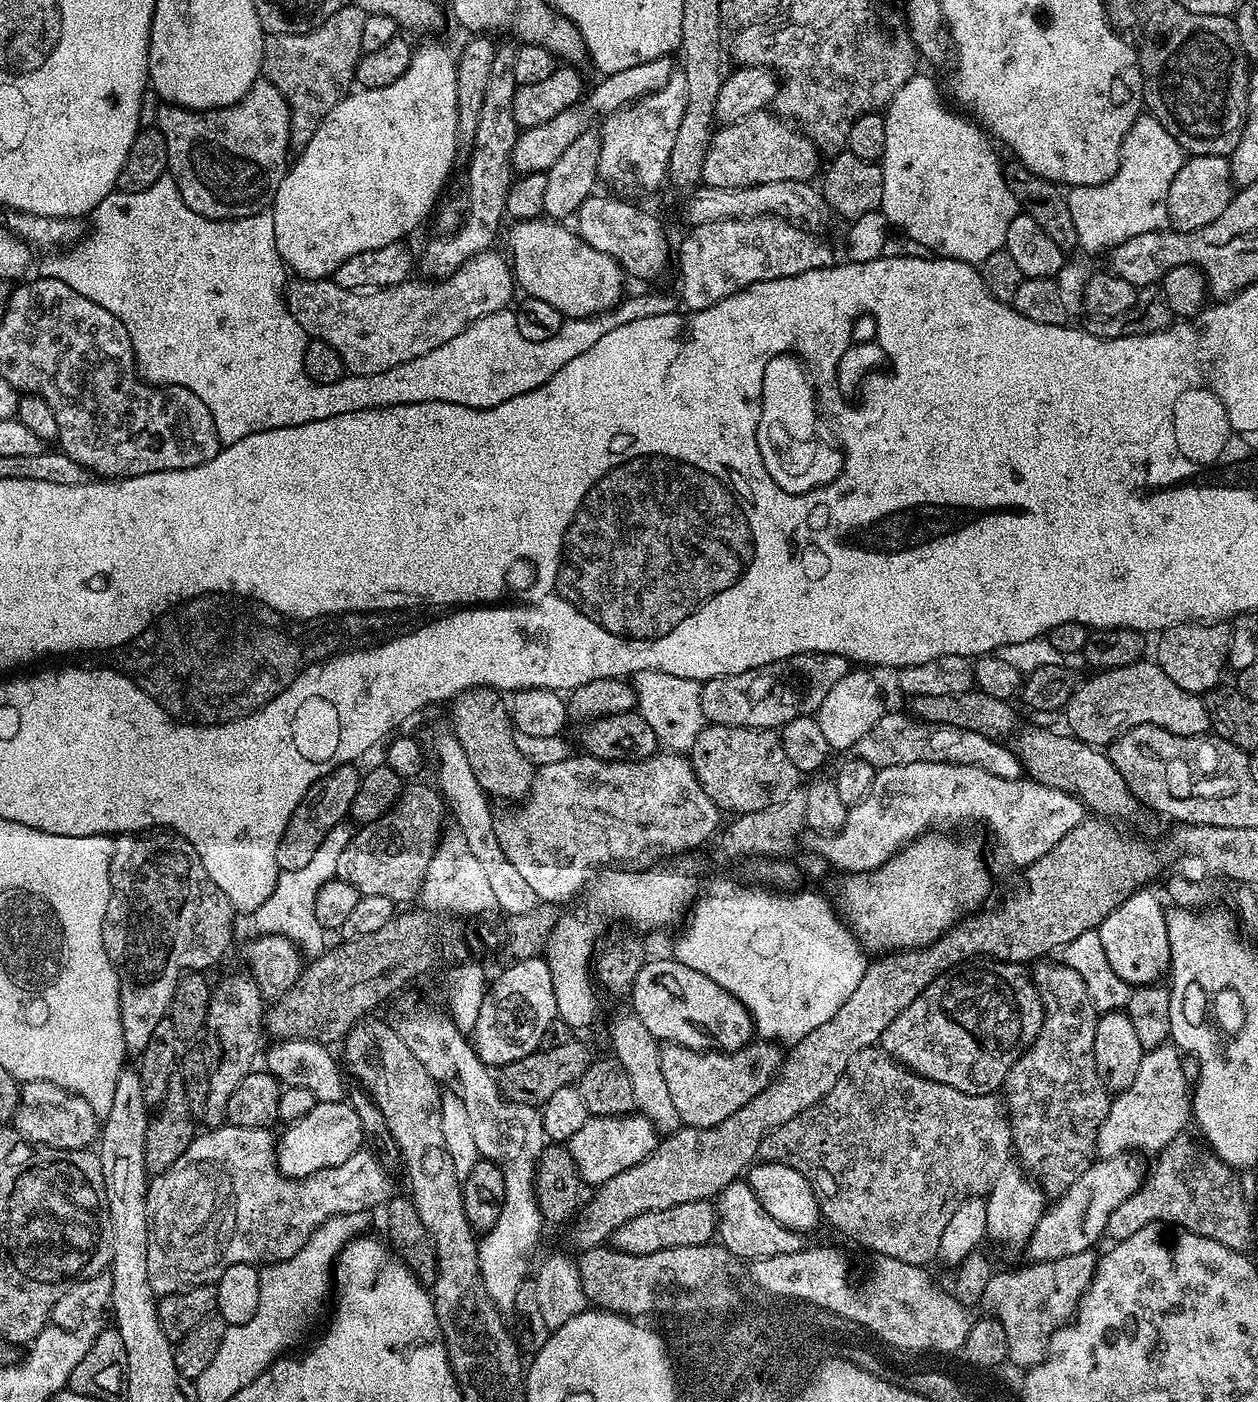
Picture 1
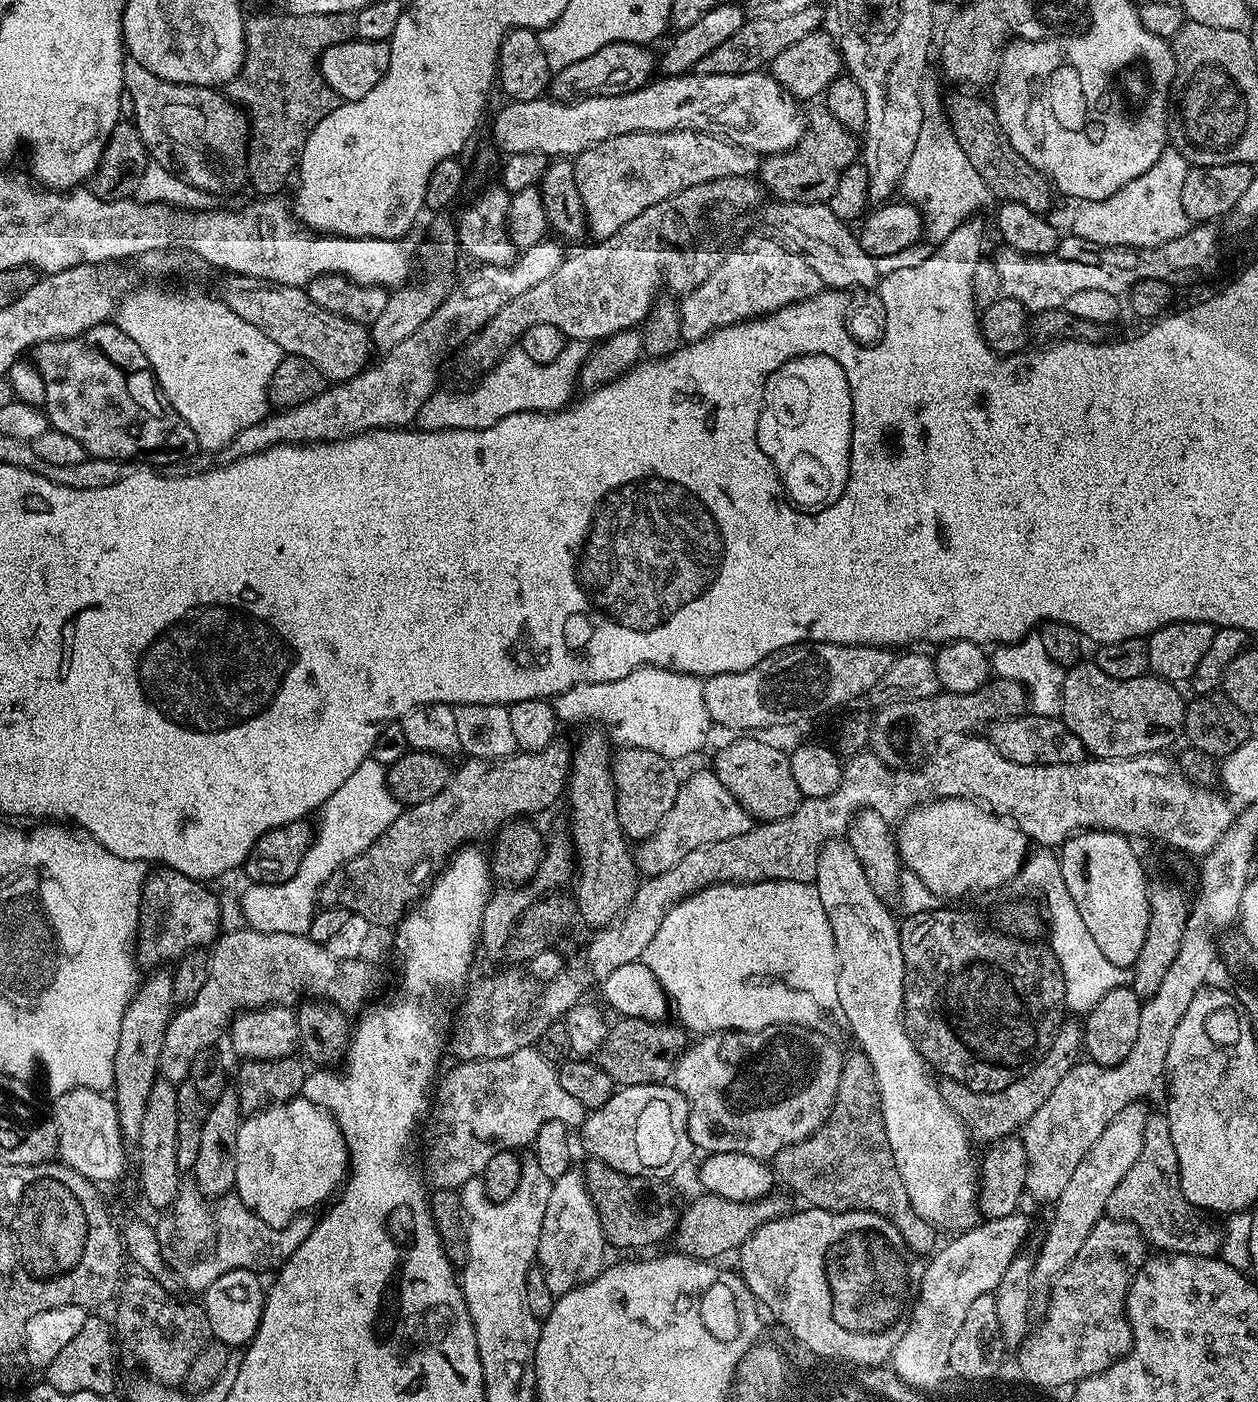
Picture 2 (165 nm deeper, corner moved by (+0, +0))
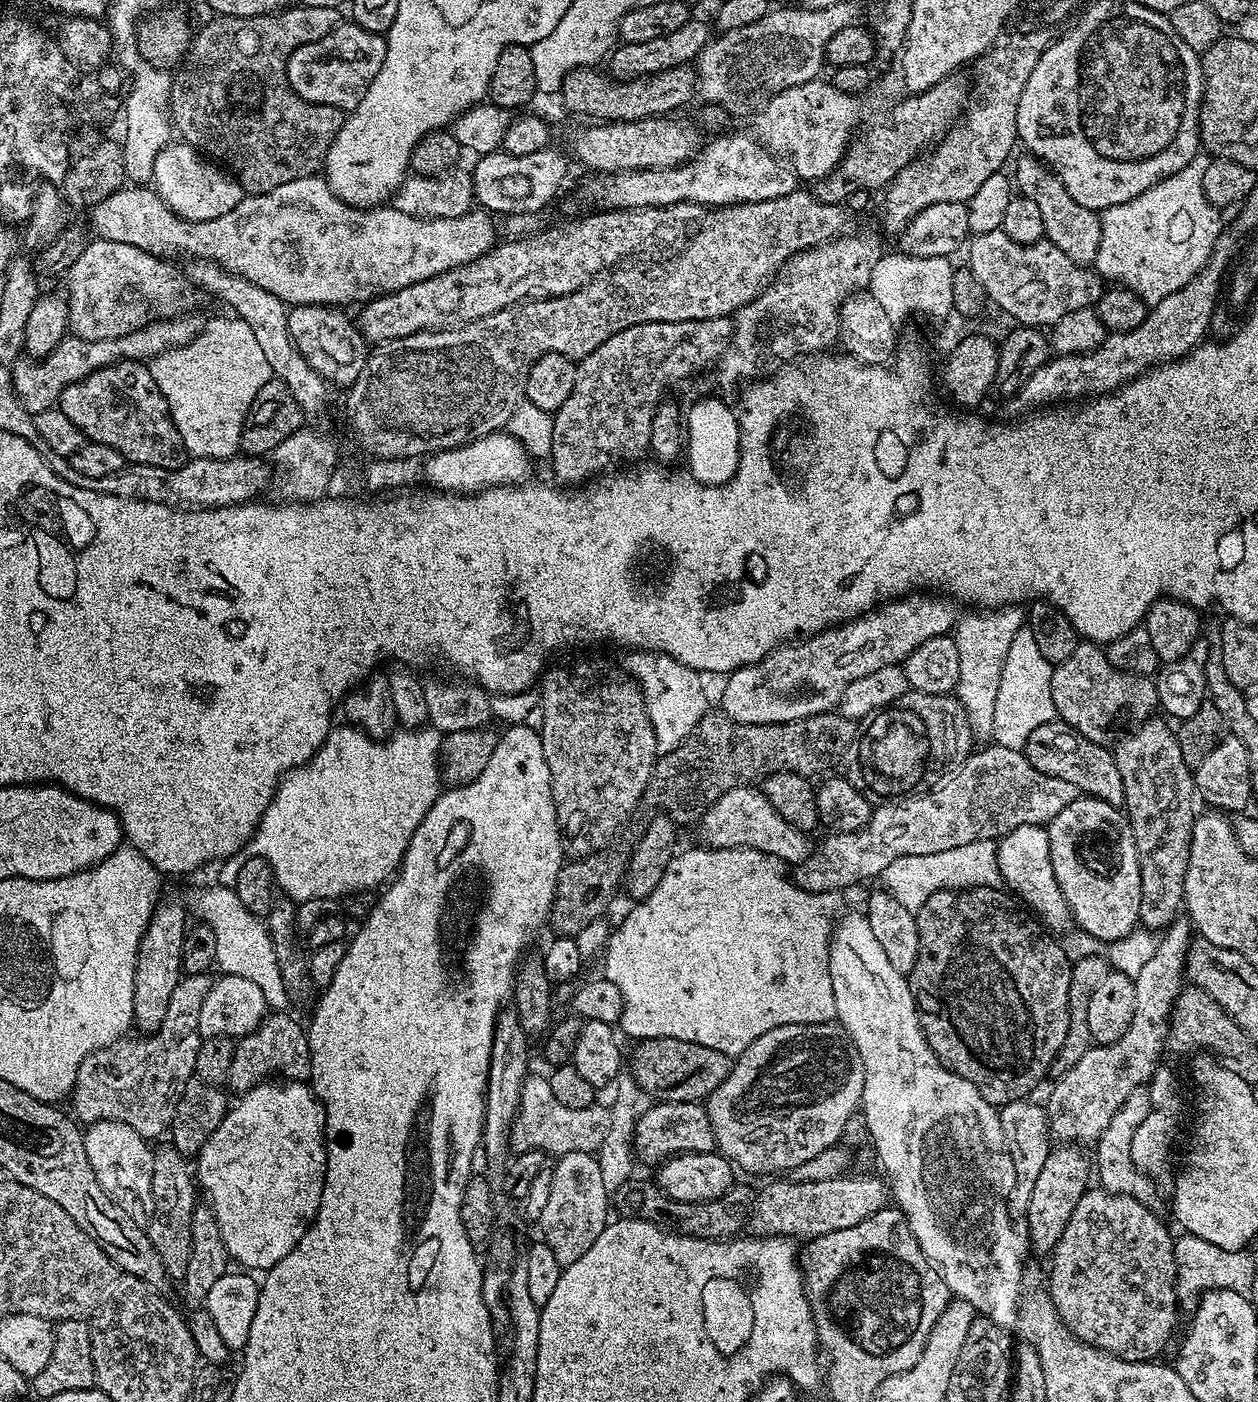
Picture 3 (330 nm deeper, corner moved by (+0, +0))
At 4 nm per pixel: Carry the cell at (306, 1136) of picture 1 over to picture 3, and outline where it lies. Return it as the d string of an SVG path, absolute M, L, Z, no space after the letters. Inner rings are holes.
M265 1082L252 1088L249 1092L243 1093L239 1097L240 1100L229 1107L228 1113L222 1118L222 1122L218 1126L218 1130L214 1130L214 1134L210 1134L210 1138L206 1142L206 1146L202 1146L200 1155L194 1160L194 1179L198 1185L199 1191L206 1199L207 1207L212 1209L214 1218L218 1222L218 1230L222 1230L222 1242L226 1242L226 1250L229 1257L233 1261L236 1260L241 1269L256 1270L252 1268L260 1268L259 1270L267 1270L275 1266L278 1262L282 1262L282 1258L286 1258L286 1254L290 1254L290 1250L294 1250L294 1246L298 1246L298 1242L302 1238L302 1234L306 1234L306 1230L314 1222L314 1218L318 1214L318 1206L322 1202L322 1186L324 1185L324 1175L326 1174L326 1146L324 1145L324 1107L316 1099L315 1092L304 1082Z

